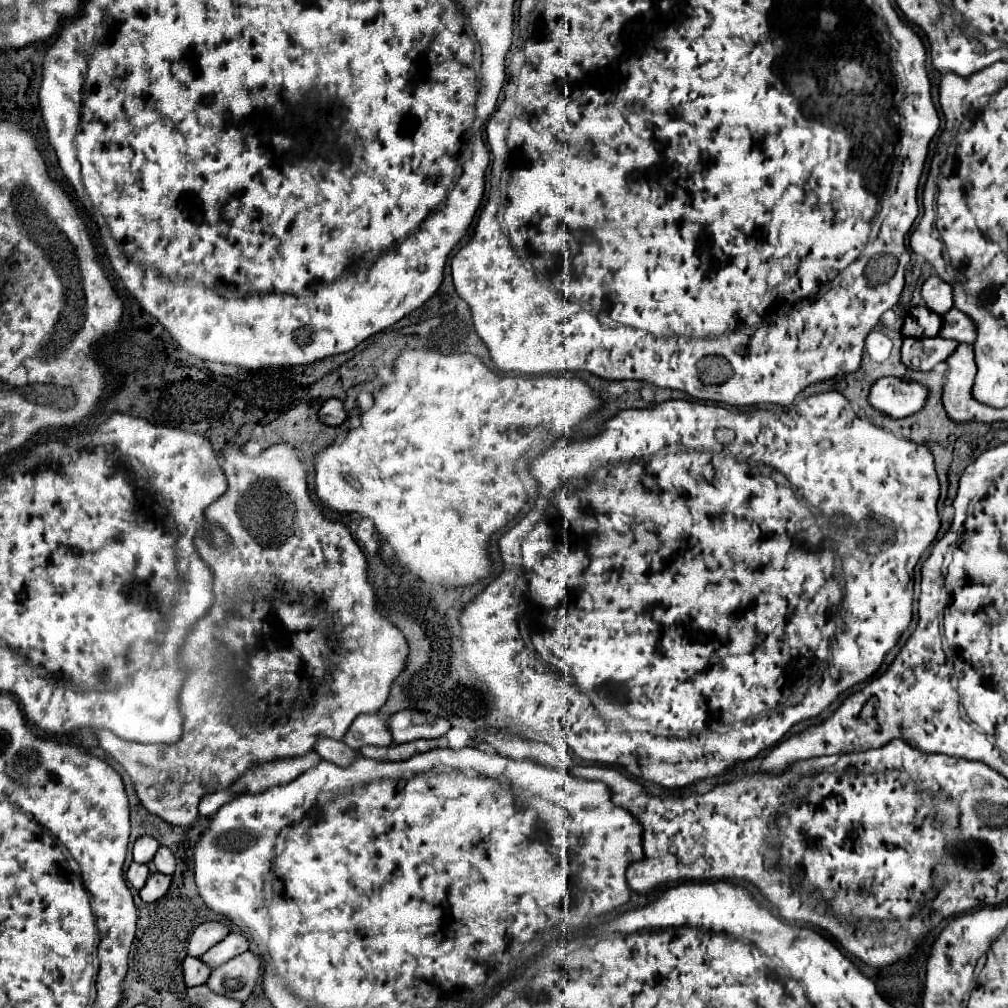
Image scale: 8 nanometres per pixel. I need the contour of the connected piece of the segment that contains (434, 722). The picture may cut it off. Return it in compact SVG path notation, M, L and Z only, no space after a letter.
M403 711L389 719L389 729L395 743L409 743L415 739L439 739L451 729L451 725L433 713Z

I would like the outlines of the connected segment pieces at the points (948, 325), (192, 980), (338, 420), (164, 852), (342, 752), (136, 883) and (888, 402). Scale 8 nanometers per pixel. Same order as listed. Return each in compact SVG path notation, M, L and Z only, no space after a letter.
M951 309L943 315L943 329L939 331L941 337L955 339L959 343L973 343L977 339L977 325L969 315L959 309Z
M187 957L183 961L183 975L185 975L187 987L203 985L203 983L207 983L207 979L211 975L211 967L205 961L201 961L199 957Z
M329 399L319 409L319 419L325 425L341 425L347 419L347 409L345 409L345 405L339 399Z
M159 847L153 863L155 863L159 873L165 873L165 875L173 875L175 873L175 857L169 851L169 847Z
M321 739L317 743L317 753L321 755L321 759L335 763L339 767L349 767L359 755L355 749L347 747L343 741L335 741L335 739Z
M131 863L131 867L127 869L127 881L139 891L143 889L145 881L149 879L149 869L147 865L139 865L139 863Z
M899 377L879 379L869 393L871 405L893 419L909 417L921 411L927 397L929 397L929 389L925 385L911 383Z

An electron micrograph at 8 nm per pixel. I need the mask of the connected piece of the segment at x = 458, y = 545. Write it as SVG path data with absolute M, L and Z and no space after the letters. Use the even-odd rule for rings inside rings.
M415 349L415 351L407 351L407 353L401 353L401 357L399 357L399 361L395 361L395 369L393 369L393 373L395 373L395 383L389 383L387 387L385 387L385 391L381 391L381 393L377 393L375 395L375 405L369 409L369 411L365 411L363 415L361 415L361 425L359 427L355 427L355 429L351 429L349 433L347 433L347 437L345 437L345 441L343 443L333 443L333 445L329 445L327 449L323 449L319 455L317 455L317 459L315 459L315 493L317 493L317 497L321 499L321 503L323 505L327 505L329 509L333 509L333 511L339 511L339 513L359 513L359 515L363 515L363 517L369 517L373 523L375 523L375 527L377 527L377 531L379 531L379 535L381 537L385 537L389 543L391 543L391 547L393 547L393 551L395 551L395 557L411 571L411 573L415 573L417 577L423 577L423 581L431 581L431 583L441 583L441 585L451 585L451 587L463 587L463 585L471 585L471 583L477 583L477 581L481 581L483 577L487 577L489 573L491 573L491 569L489 569L489 555L487 555L487 545L489 545L489 537L495 533L495 531L499 531L499 529L503 529L511 519L514 522L514 525L509 529L518 524L526 515L535 509L535 503L538 496L538 486L536 486L536 480L531 477L530 471L525 468L535 457L538 457L541 453L548 449L555 441L561 439L561 437L571 437L571 433L573 433L573 429L575 429L575 425L583 419L583 417L587 417L589 413L593 413L593 411L597 411L599 409L599 399L597 399L597 395L587 387L587 383L583 383L581 379L575 379L575 373L564 373L561 375L540 375L536 377L524 377L521 375L517 375L513 377L513 375L507 375L503 373L495 372L491 369L487 369L483 363L481 363L481 359L479 357L475 357L475 355L471 355L471 353L461 353L461 355L439 355L439 353L431 353L431 351L419 351L419 349ZM519 469L524 469L526 473L528 473L528 478L520 478Z

